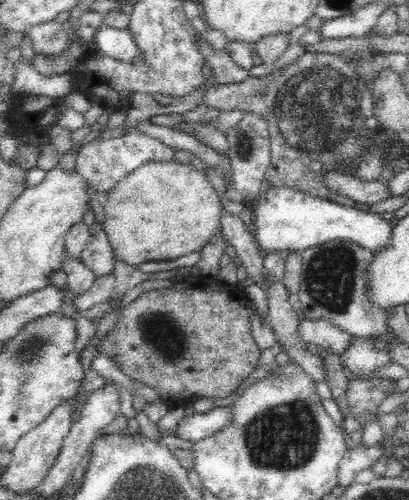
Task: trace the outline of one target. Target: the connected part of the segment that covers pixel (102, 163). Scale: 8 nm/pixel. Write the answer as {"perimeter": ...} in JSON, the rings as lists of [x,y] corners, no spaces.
{"perimeter":[[[132,129],[122,137],[105,139],[105,141],[95,140],[92,143],[83,144],[76,157],[75,170],[83,176],[83,179],[86,179],[88,185],[94,188],[97,193],[108,193],[127,173],[131,173],[139,165],[143,165],[147,161],[171,161],[174,159],[174,151],[172,147],[165,145],[159,139]]]}

